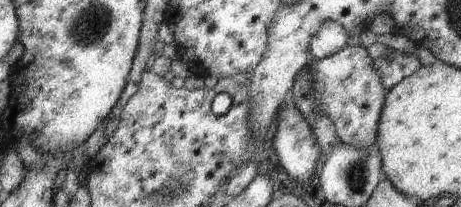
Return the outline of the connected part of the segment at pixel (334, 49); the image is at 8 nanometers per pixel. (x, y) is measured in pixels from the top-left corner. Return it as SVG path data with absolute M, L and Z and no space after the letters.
M325 21L310 40L310 53L313 61L341 52L347 46L349 36L339 23Z

